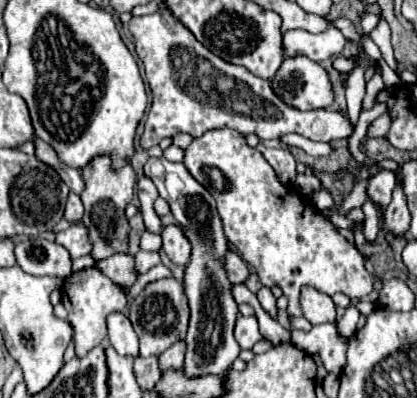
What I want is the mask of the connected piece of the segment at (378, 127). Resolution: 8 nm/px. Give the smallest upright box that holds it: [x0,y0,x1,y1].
[359,112,391,152]

